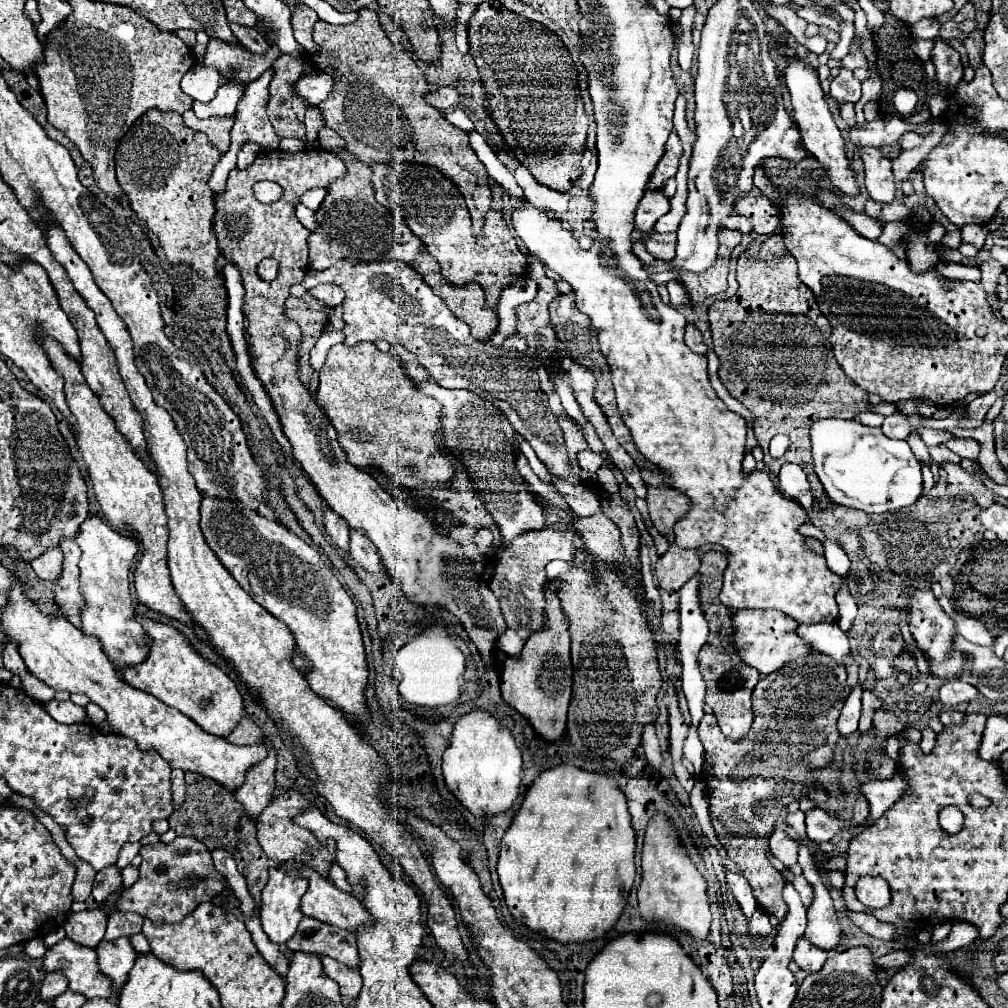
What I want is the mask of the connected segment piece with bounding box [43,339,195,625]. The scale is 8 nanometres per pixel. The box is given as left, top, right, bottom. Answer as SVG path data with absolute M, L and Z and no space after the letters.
M43 339L43 347L57 369L57 373L65 379L65 395L71 413L77 419L75 439L83 457L83 463L89 469L93 489L97 495L97 501L107 517L107 521L117 527L133 533L139 541L141 557L137 561L135 569L135 591L137 599L175 621L181 621L185 625L195 625L187 609L183 607L181 599L171 587L171 575L167 569L167 539L169 539L169 527L167 527L167 515L165 515L165 503L161 499L161 489L157 483L157 475L153 475L141 459L137 459L135 451L129 443L125 443L125 437L115 429L115 421L109 419L105 409L99 405L97 395L89 389L85 383L85 377L81 375L79 365L61 349L61 343L53 343L53 339Z

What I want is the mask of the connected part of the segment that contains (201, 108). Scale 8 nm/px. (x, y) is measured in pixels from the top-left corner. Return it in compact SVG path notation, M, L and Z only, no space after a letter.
M225 83L219 87L217 91L217 97L211 101L211 103L199 103L199 101L193 101L193 111L199 119L207 119L207 117L213 117L213 115L233 115L235 107L237 107L237 101L241 99L239 95L245 91L245 85L239 85L239 83Z

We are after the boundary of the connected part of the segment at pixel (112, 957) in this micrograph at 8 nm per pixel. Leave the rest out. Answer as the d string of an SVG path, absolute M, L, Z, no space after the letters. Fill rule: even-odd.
M119 937L113 941L103 939L95 951L99 957L101 973L111 977L113 989L119 991L125 985L125 979L127 979L133 963L137 959L135 949L131 945L131 939L129 937Z

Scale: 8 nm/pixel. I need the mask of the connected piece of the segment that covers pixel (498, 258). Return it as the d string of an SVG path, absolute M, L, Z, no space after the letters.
M393 161L371 163L371 169L375 199L391 213L393 203L397 203L397 213L405 217L409 229L437 259L441 275L453 285L477 281L485 291L487 305L495 309L501 291L515 279L515 271L525 267L527 261L527 255L517 249L515 237L507 227L503 215L495 209L489 209L481 233L475 235L461 191L441 171L435 171L435 167L409 161Z

